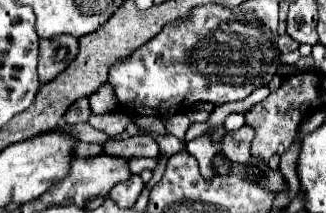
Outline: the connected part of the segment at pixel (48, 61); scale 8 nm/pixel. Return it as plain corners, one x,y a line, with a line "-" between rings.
58,36
50,40
40,40
40,62
38,76
40,84
54,80
78,54
78,38

